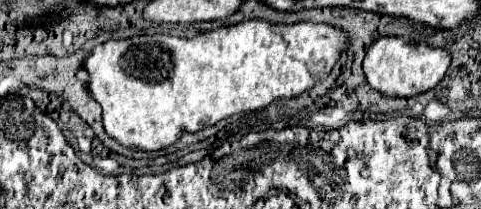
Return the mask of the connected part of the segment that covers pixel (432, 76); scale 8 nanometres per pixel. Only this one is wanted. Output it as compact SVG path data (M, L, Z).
M381 35L367 49L363 71L369 85L389 97L413 97L433 89L445 75L451 61L451 53L443 47L431 47L427 43L411 43L405 37Z

